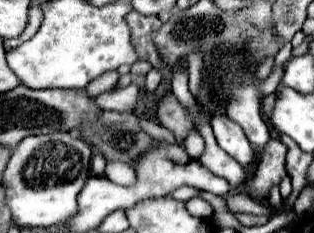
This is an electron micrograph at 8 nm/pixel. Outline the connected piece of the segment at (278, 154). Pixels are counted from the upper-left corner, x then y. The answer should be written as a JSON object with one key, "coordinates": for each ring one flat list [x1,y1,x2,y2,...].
{"coordinates":[[272,138,260,152,260,162,254,180,248,184,248,194,254,198,268,198,270,188,287,176,285,157,286,146,278,138]]}

